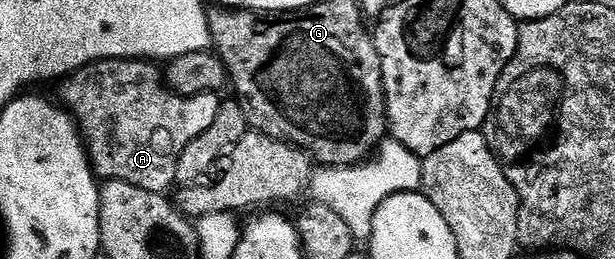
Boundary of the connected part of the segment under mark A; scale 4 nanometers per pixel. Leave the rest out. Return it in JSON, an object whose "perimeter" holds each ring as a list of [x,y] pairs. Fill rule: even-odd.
{"perimeter":[[[102,59],[66,76],[58,98],[75,120],[87,157],[100,180],[129,181],[129,185],[137,185],[137,189],[167,193],[176,186],[177,161],[181,153],[185,153],[185,145],[213,125],[221,99],[215,93],[176,95],[165,85],[164,72],[155,67],[158,66],[154,62],[145,59]]]}

